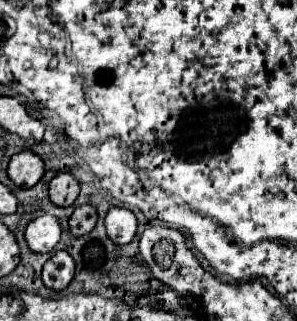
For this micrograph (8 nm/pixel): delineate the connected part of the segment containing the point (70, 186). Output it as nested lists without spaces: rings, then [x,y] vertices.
[[[59,173],[49,183],[49,197],[59,207],[69,207],[77,199],[81,187],[71,173]]]

